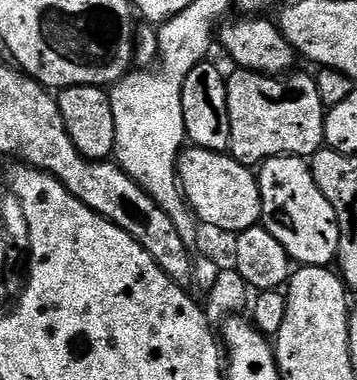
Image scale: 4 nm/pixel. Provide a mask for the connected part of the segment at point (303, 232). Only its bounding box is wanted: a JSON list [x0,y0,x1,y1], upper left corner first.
[258,155,340,267]

